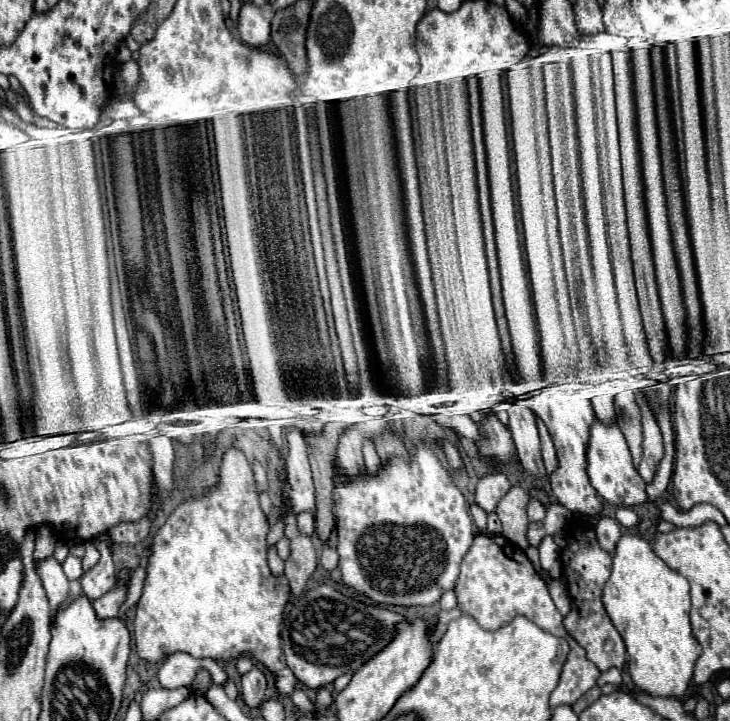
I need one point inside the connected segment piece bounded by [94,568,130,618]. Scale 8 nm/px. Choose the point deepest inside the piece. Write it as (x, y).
(108, 606)

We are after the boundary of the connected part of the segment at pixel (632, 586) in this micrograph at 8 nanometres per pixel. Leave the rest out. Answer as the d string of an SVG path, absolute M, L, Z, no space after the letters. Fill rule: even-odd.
M622 534L614 550L612 574L604 586L602 602L612 624L624 638L634 684L652 696L684 696L702 652L690 630L688 580L670 570L646 540L636 534Z

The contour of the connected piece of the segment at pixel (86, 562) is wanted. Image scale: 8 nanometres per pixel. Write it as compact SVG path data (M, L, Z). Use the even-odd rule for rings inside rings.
M88 542L88 544L86 544L86 554L84 554L82 558L82 568L84 572L95 566L98 560L100 560L98 548L94 546L94 542Z

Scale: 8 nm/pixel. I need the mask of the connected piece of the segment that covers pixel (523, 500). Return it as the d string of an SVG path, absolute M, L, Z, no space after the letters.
M514 486L500 502L496 508L496 514L504 526L502 536L520 546L522 550L528 548L526 542L526 528L528 528L528 516L526 516L526 504L528 504L528 494L520 488Z

